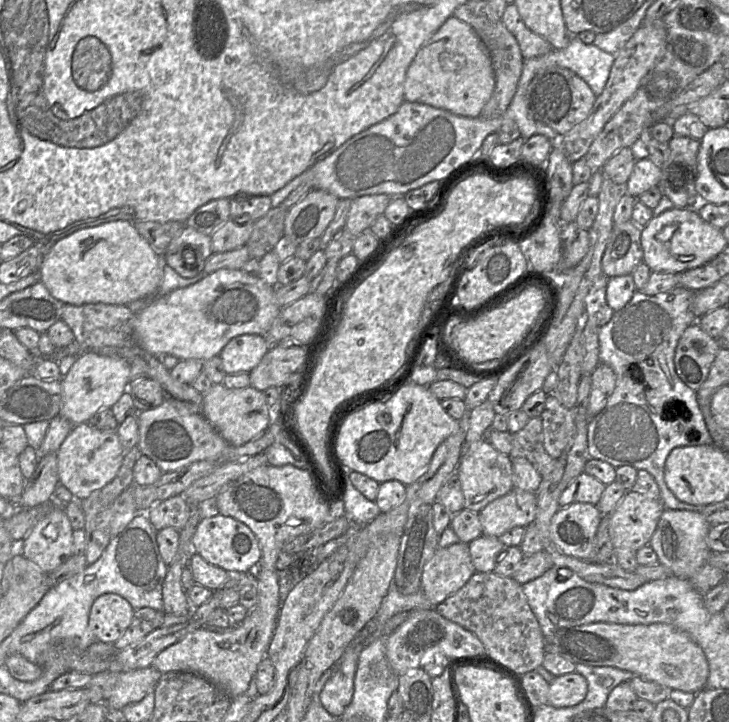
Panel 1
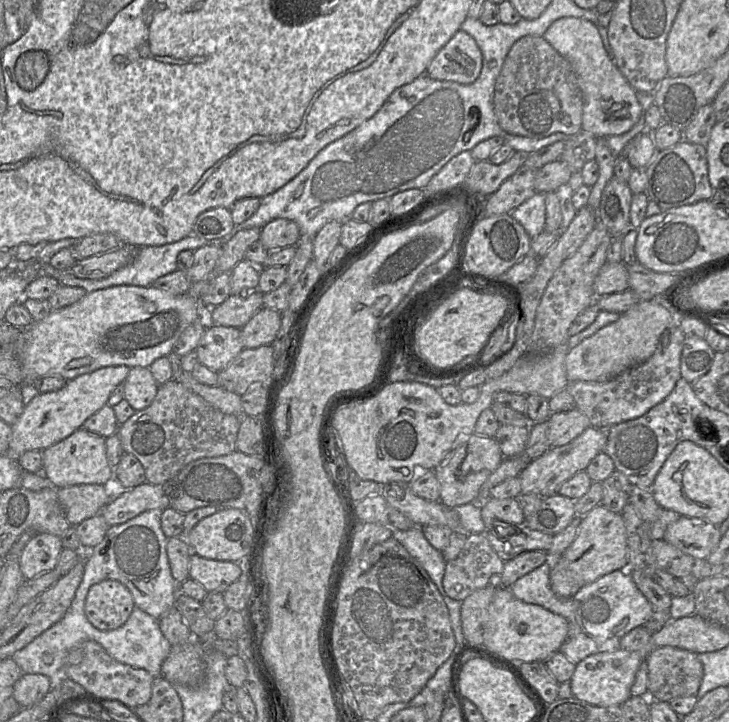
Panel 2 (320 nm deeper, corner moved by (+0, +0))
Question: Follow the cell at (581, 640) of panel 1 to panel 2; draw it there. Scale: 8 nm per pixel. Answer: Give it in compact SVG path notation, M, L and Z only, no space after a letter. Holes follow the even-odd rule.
M499 586L488 607L483 629L483 645L464 641L461 647L488 652L496 657L516 663L545 662L559 652L569 631L566 618L542 606L516 599L509 588Z

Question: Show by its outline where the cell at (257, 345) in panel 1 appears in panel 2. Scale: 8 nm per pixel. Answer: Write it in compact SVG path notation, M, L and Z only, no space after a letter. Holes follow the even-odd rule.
M208 325L197 348L199 362L218 373L244 349L241 328Z

